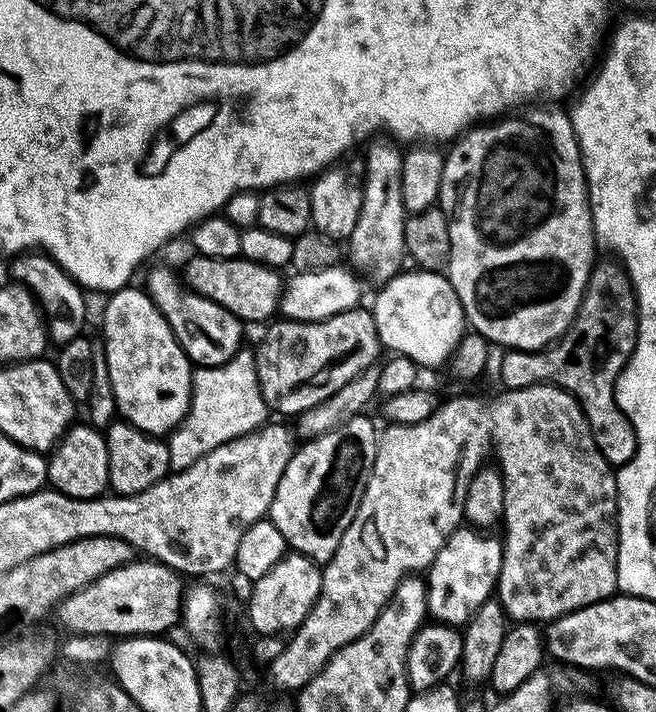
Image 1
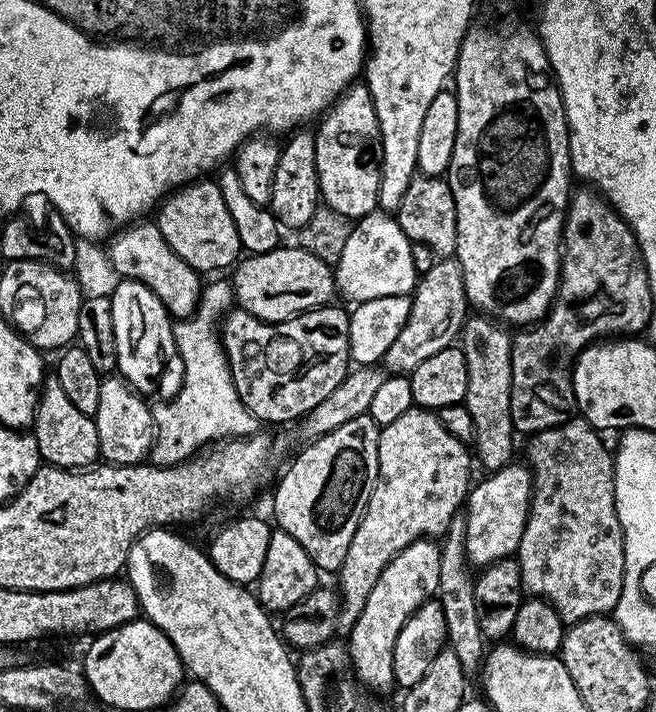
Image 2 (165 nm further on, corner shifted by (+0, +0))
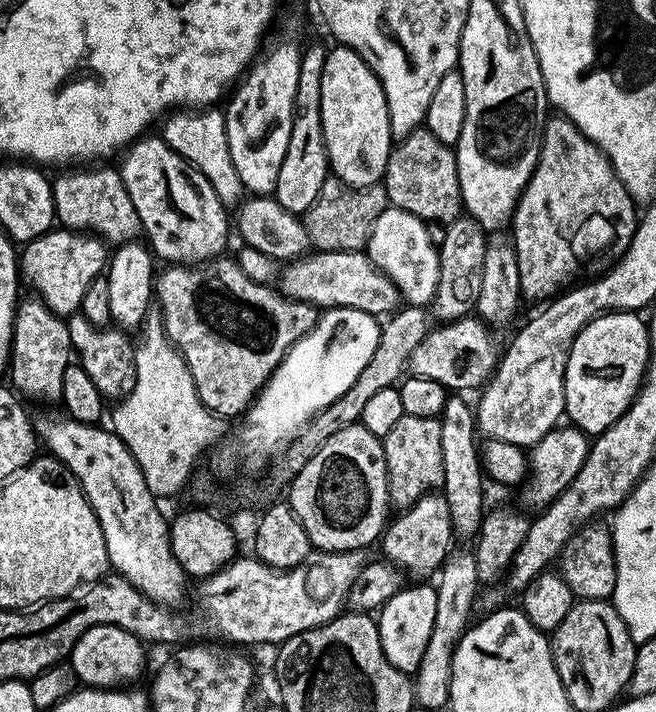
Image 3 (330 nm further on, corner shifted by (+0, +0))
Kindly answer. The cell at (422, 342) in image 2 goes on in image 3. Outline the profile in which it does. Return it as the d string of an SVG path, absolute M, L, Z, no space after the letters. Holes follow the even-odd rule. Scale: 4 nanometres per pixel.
M462 214L454 222L443 229L444 241L439 241L440 273L438 274L438 290L432 299L430 312L437 321L461 320L475 309L478 302L478 290L482 286L482 262L486 258L485 229L477 220Z

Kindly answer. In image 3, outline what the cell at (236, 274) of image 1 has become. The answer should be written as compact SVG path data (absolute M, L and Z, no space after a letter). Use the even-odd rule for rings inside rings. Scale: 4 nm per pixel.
M316 250L298 260L285 263L278 277L278 291L291 300L299 300L301 304L315 304L320 310L353 308L377 318L397 311L402 304L396 284L390 282L388 275L381 268L376 268L371 258L363 251Z

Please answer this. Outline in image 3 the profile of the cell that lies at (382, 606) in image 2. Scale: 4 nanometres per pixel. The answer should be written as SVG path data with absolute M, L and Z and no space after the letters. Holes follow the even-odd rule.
M429 494L418 498L418 502L414 502L410 507L391 517L390 523L382 533L382 545L384 544L383 559L387 563L395 564L401 573L408 575L409 572L410 575L416 576L412 578L432 578L443 568L444 562L448 558L448 553L453 551L454 544L452 542L454 543L454 535L446 498L443 494Z

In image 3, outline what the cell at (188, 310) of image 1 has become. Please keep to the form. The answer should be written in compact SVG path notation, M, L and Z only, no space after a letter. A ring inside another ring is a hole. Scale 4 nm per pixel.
M80 166L77 172L64 170L60 177L52 180L52 193L59 227L73 232L87 232L103 238L109 245L130 244L141 239L144 227L138 218L138 210L134 210L134 202L130 202L130 194L126 194L126 186L122 182L119 171L115 167Z

